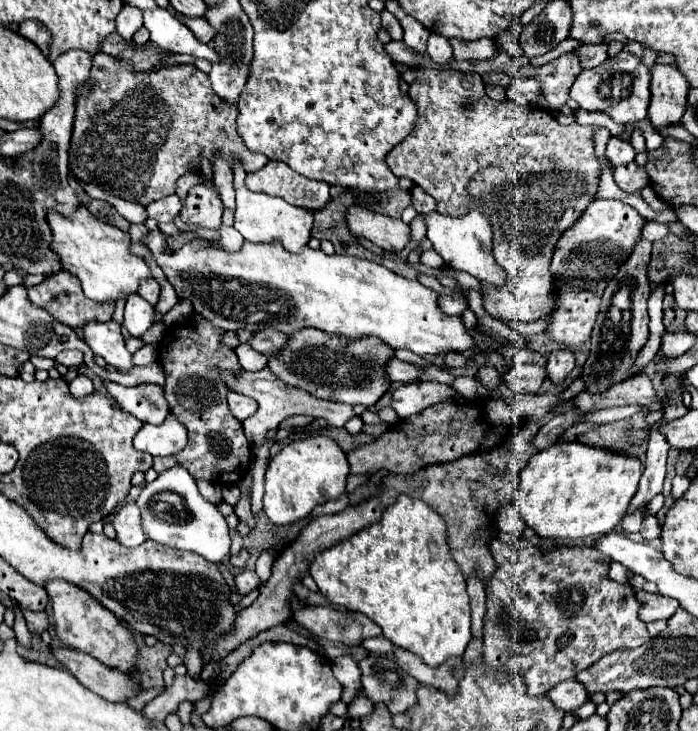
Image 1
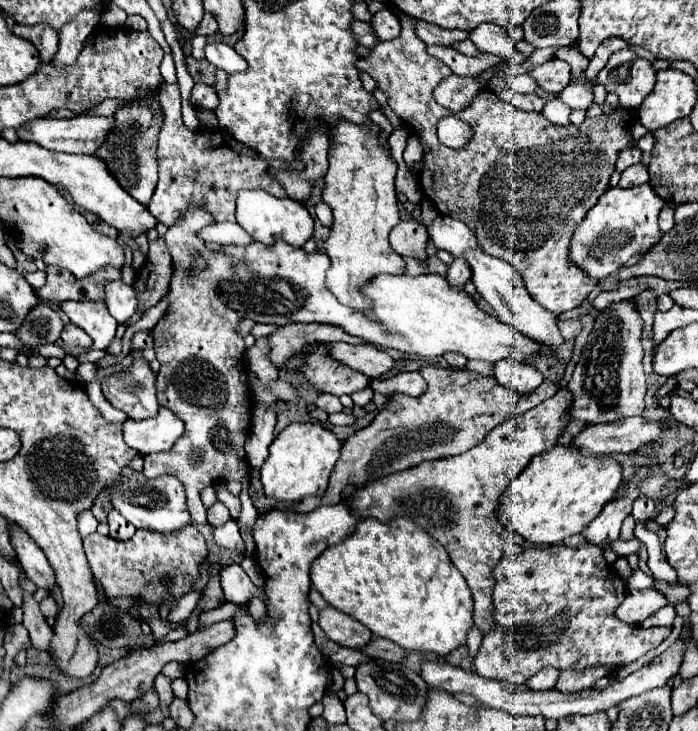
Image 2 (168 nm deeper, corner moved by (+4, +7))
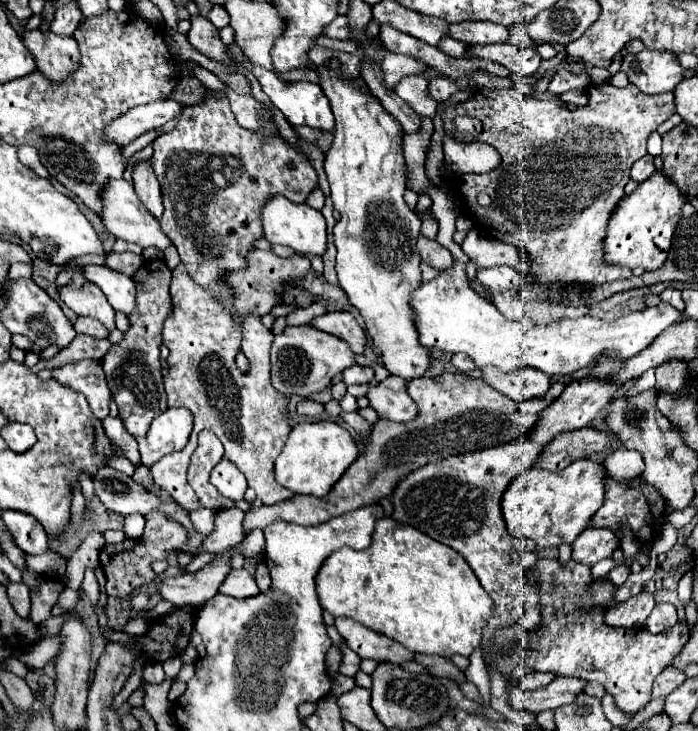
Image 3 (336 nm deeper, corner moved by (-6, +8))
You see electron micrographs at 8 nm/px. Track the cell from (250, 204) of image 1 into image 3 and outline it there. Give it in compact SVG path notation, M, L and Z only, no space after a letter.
M273 196L263 206L263 230L265 240L271 244L283 244L295 250L301 256L323 256L327 250L327 236L325 236L325 218L319 210L311 208L309 204L293 204L283 196Z

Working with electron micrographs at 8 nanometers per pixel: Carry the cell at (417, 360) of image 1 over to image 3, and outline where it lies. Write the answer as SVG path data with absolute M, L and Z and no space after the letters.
M327 312L311 322L315 328L325 330L327 334L345 340L355 354L363 354L365 348L365 330L355 322L349 312Z

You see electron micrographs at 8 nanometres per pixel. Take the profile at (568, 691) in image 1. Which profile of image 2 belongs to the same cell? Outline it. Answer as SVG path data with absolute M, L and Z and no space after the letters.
M545 667L535 677L531 677L525 685L533 687L533 689L553 689L553 685L557 683L557 677L559 677L559 669Z

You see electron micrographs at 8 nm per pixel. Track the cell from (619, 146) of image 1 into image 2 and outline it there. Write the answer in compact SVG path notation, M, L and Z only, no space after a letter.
M629 147L629 149L623 149L623 153L617 157L617 163L615 163L617 171L623 171L623 169L627 169L629 165L637 163L637 161L639 161L639 157L641 157L641 151L639 151L637 147Z

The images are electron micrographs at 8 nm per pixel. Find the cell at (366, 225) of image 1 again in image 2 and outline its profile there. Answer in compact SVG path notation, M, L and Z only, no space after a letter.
M407 219L407 221L399 221L397 227L391 229L389 233L389 243L393 247L395 253L403 255L403 257L415 257L425 261L425 245L427 245L427 227L423 227L421 223Z

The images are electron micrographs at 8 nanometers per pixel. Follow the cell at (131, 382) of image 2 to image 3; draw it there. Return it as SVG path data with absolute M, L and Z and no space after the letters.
M145 260L143 266L133 274L137 286L137 306L129 316L129 330L123 334L119 344L113 344L111 350L103 356L103 370L107 374L107 384L113 392L113 400L119 408L119 418L123 420L125 430L139 438L147 434L151 420L159 412L167 410L167 394L163 388L159 346L161 346L161 328L167 316L171 316L171 296L169 282L171 270L163 260Z

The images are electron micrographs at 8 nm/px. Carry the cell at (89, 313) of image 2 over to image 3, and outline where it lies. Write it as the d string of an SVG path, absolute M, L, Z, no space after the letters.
M73 284L59 286L59 298L65 302L75 314L79 316L93 316L99 322L103 322L109 330L115 328L115 310L111 304L107 304L107 298L95 284L83 284L81 288L75 288Z

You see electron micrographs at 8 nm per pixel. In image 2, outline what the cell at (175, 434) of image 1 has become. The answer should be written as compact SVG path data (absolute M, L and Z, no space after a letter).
M161 407L157 417L123 423L125 443L137 449L141 455L169 451L175 441L183 435L183 421L167 407Z

